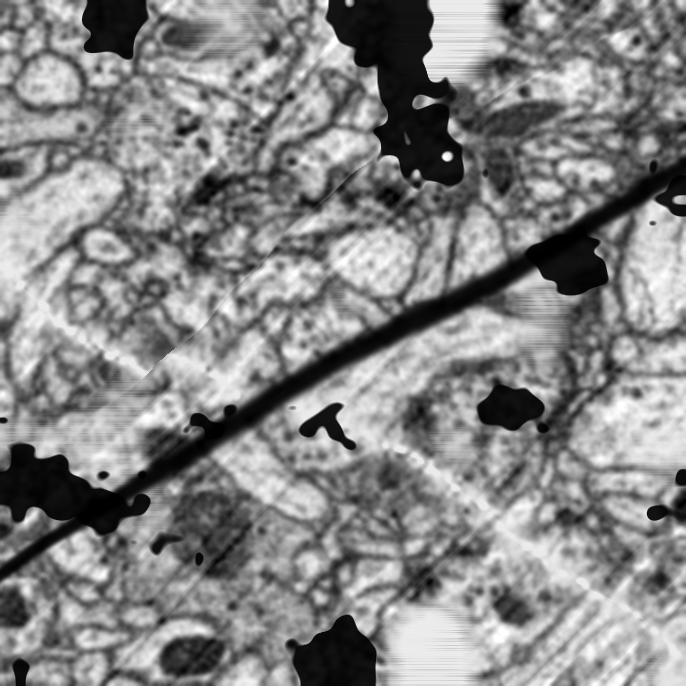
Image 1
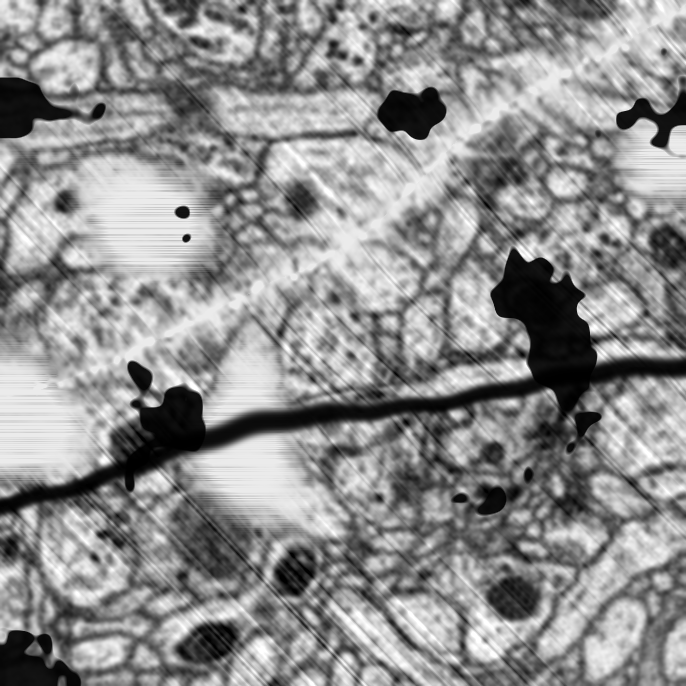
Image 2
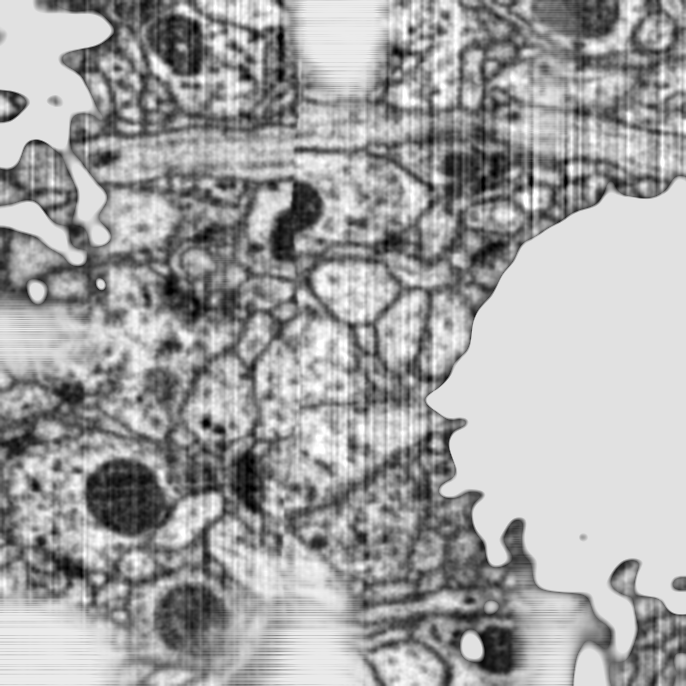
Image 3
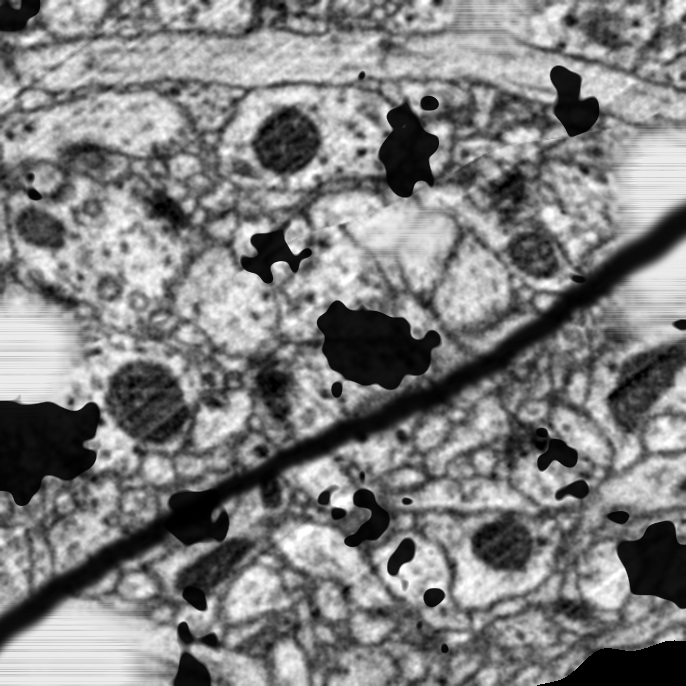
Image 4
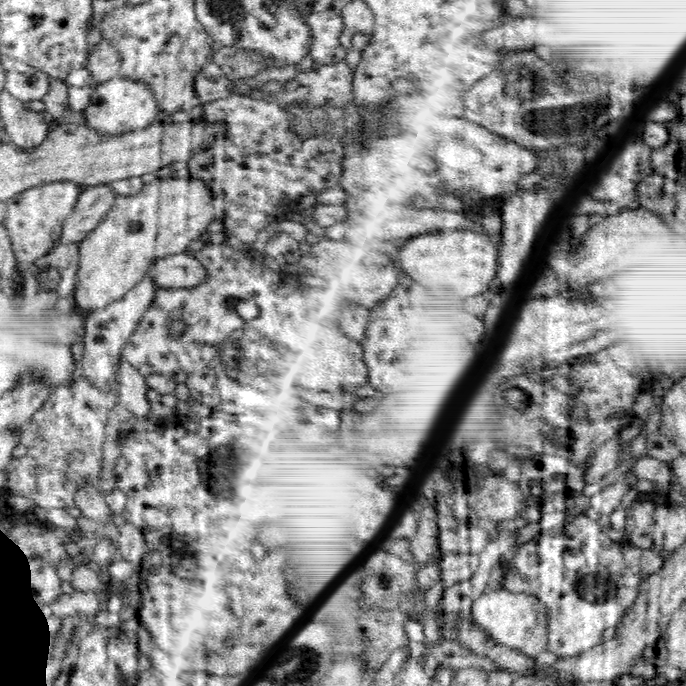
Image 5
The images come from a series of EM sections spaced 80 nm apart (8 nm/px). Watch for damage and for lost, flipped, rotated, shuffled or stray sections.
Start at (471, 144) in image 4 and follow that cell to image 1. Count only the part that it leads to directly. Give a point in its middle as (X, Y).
(545, 190)

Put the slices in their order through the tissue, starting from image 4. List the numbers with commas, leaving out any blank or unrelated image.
4, 3, 2, 5, 1

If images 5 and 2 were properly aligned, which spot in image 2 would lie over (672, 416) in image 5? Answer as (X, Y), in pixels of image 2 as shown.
(597, 433)

